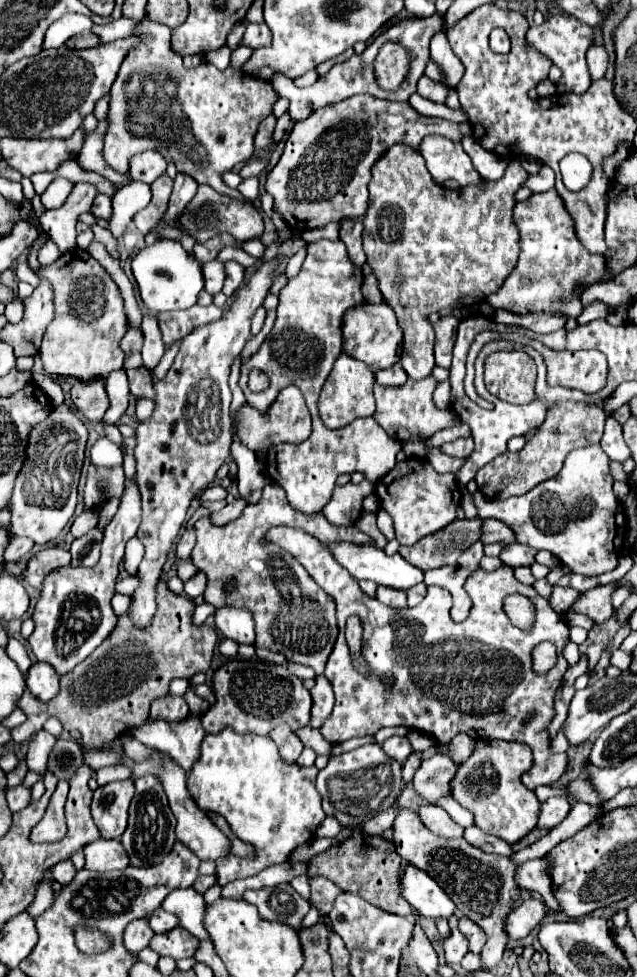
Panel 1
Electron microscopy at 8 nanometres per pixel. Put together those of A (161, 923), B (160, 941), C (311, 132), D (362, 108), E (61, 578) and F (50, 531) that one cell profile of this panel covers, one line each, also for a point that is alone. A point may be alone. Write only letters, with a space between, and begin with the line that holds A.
A
B
C D
E
F

